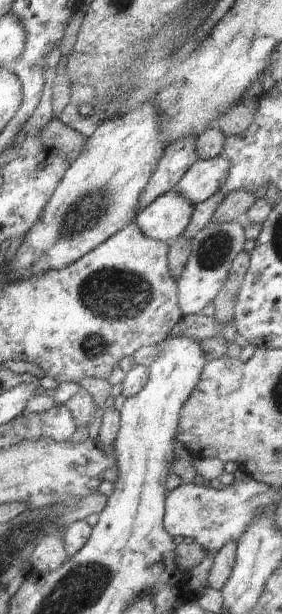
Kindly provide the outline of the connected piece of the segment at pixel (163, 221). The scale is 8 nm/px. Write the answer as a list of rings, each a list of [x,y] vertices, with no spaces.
[[[175,188],[144,208],[135,221],[151,238],[174,242],[189,226],[193,212],[195,204]]]

